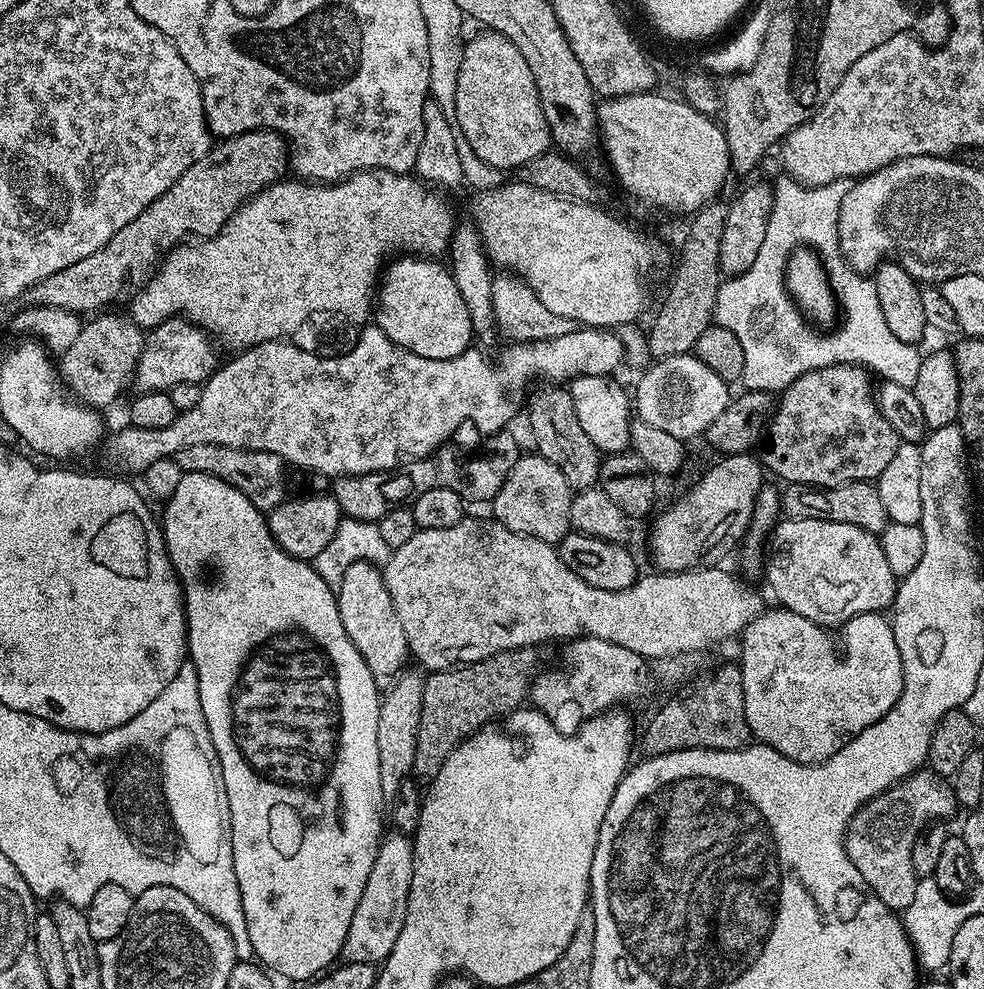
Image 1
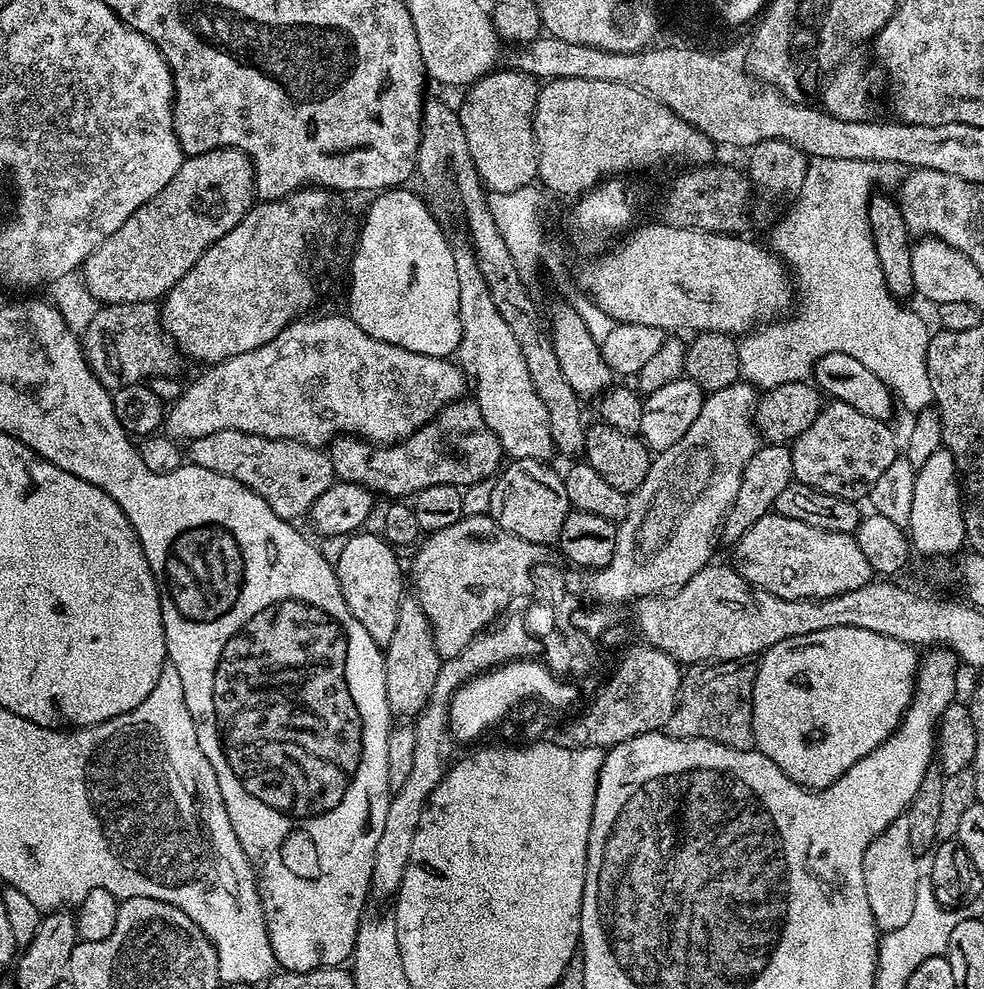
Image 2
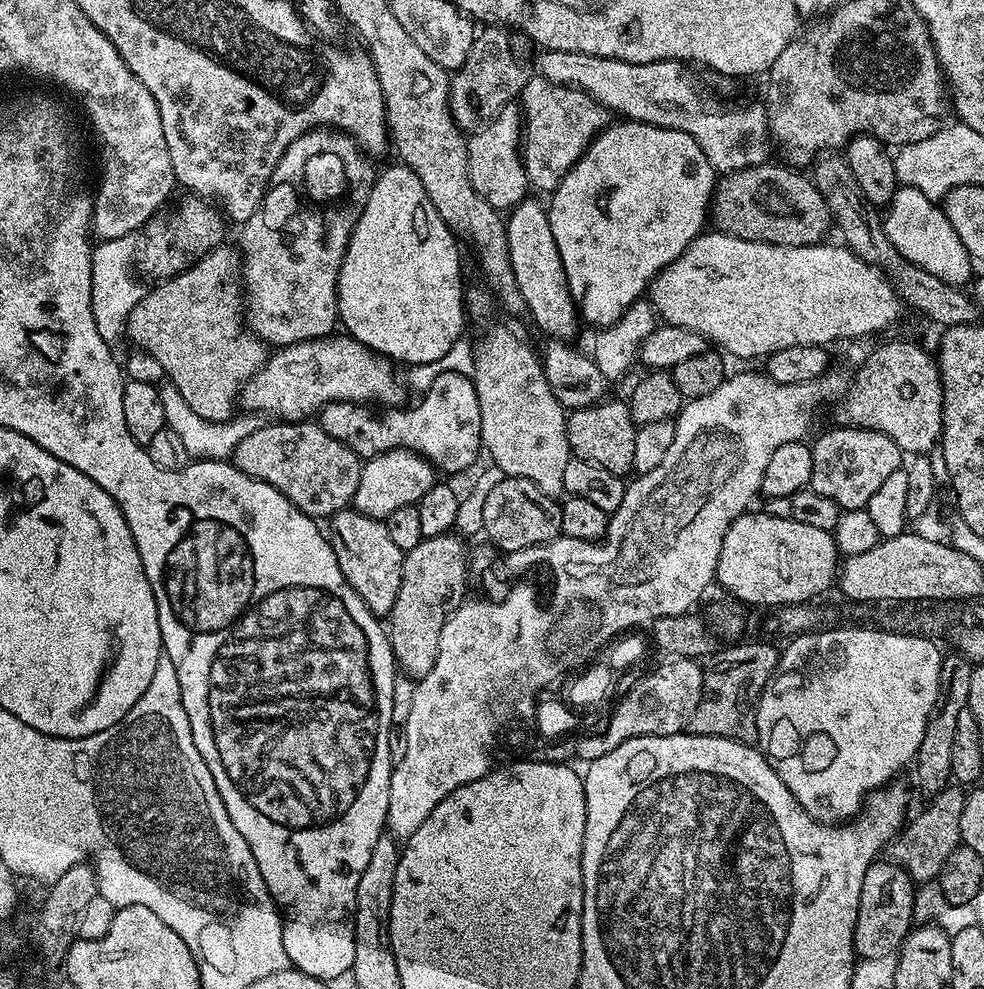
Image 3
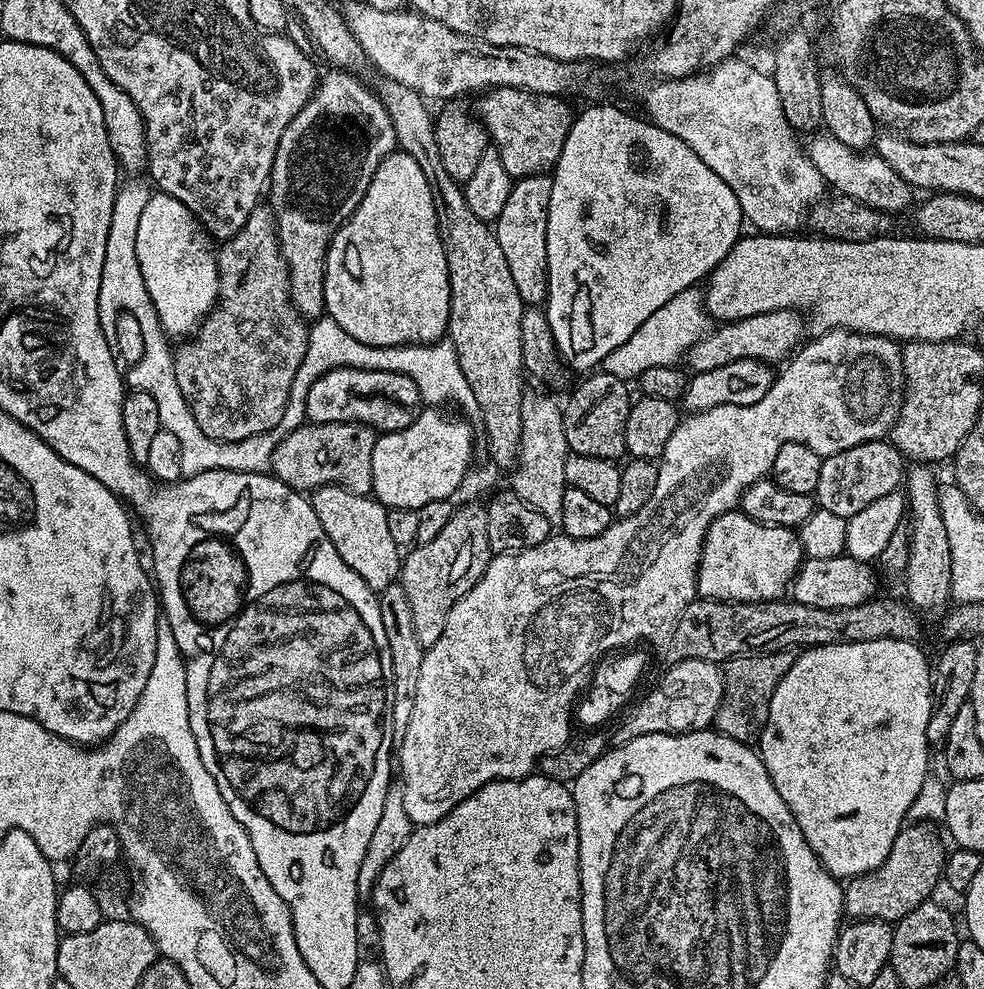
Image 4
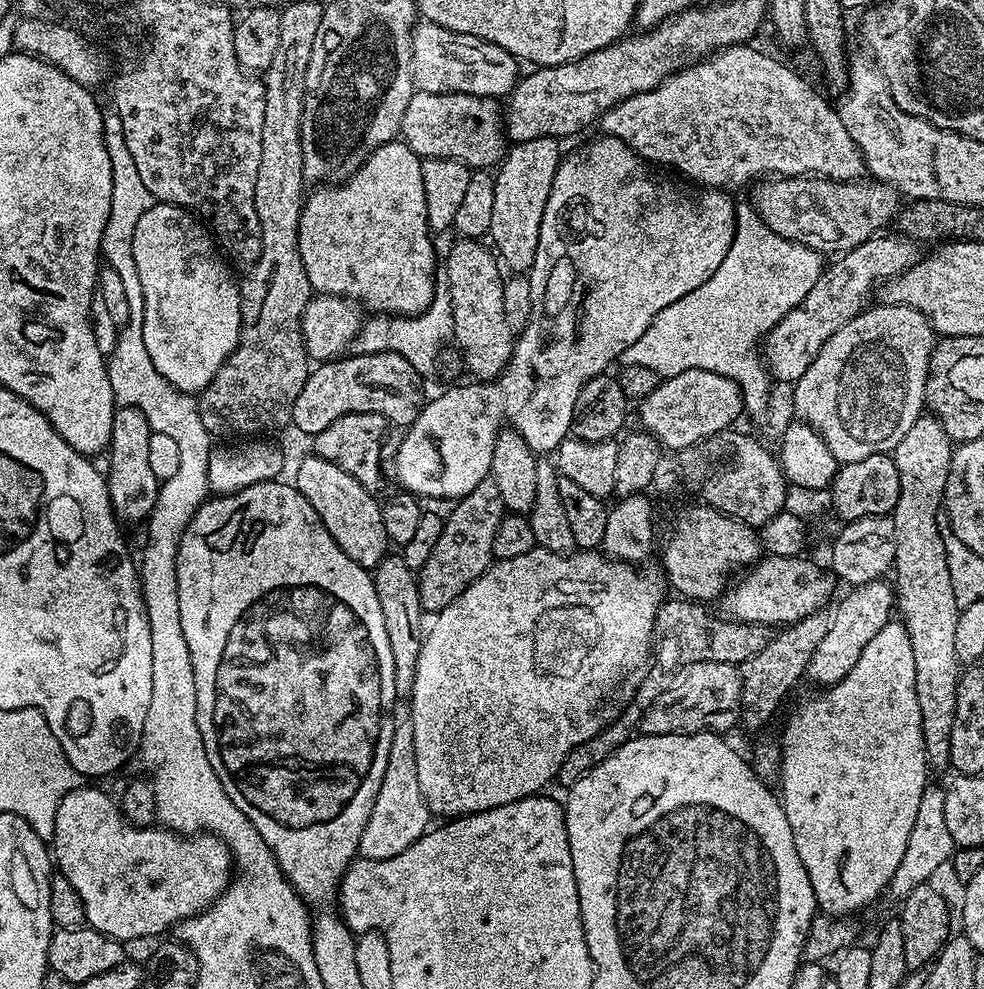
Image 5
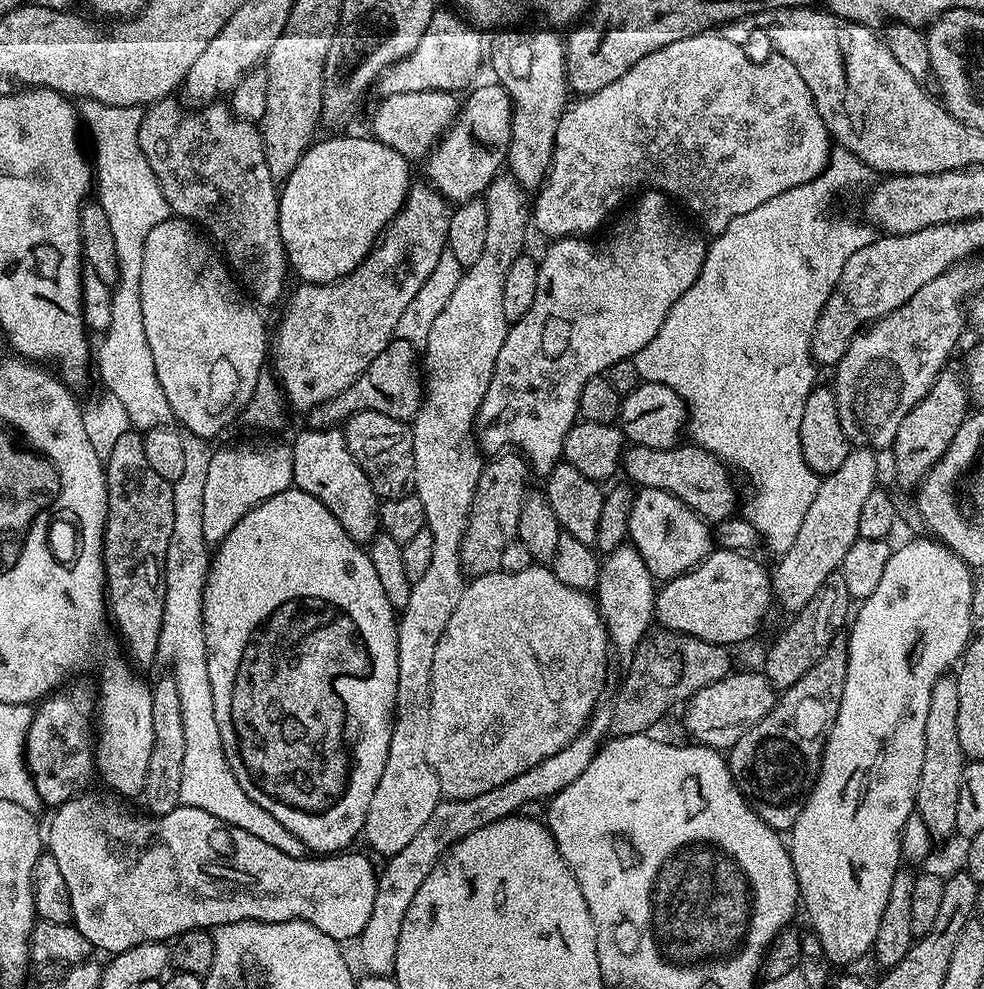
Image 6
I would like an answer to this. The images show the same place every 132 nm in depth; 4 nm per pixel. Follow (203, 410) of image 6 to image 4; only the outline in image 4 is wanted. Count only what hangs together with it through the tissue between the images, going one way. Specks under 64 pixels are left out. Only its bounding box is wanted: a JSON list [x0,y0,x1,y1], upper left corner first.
[134,190,220,338]

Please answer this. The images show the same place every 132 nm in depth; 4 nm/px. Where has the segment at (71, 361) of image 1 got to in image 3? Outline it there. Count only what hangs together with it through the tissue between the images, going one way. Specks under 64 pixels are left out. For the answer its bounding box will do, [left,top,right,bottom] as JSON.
[126,246,270,424]

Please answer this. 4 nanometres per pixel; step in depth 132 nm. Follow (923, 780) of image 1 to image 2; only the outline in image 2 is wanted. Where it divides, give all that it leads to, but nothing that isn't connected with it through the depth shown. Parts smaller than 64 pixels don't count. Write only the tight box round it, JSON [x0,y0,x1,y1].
[862,819,922,933]

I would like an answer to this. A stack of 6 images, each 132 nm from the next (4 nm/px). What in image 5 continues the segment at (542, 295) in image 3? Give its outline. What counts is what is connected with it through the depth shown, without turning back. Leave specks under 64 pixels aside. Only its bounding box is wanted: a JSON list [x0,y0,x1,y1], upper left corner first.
[490,136,562,274]

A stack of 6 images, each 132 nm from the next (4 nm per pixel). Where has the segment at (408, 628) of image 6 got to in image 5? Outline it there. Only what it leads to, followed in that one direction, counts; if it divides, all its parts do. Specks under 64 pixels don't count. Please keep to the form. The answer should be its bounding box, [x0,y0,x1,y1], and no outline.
[359,723,430,860]

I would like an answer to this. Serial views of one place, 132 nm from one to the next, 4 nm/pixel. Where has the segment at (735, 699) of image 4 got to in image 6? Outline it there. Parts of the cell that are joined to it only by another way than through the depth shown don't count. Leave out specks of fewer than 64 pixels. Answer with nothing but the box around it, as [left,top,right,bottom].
[762,570,850,690]

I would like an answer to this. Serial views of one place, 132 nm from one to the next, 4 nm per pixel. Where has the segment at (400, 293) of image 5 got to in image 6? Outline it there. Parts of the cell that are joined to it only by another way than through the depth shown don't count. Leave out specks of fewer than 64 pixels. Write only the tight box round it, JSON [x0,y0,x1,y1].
[278,134,410,284]

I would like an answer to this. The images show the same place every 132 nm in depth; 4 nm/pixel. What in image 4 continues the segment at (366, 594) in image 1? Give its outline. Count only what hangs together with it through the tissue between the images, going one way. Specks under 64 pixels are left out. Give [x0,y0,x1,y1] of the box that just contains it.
[310,484,402,594]

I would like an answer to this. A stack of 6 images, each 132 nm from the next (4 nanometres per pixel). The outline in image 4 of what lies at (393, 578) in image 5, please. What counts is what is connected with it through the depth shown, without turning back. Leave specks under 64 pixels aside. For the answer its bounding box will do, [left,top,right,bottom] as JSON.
[378,582,425,749]

